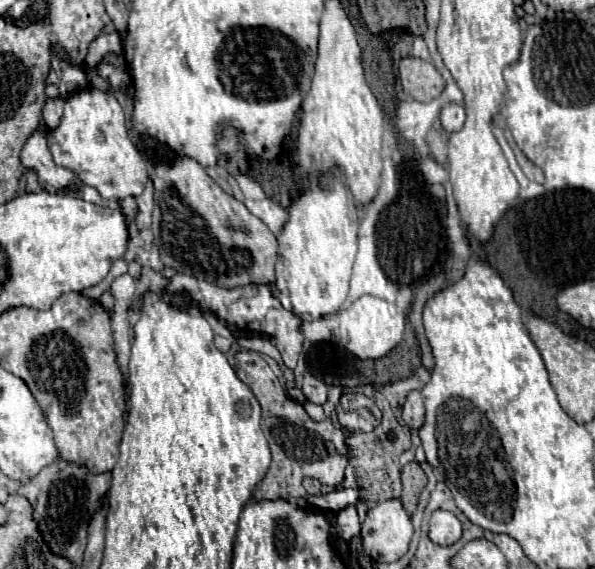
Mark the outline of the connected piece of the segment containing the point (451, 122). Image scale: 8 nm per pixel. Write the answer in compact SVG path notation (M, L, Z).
M447 103L447 105L443 105L439 119L441 119L443 129L453 133L453 131L461 129L461 125L465 123L465 109L461 103Z

